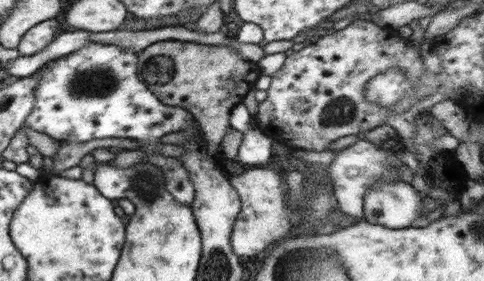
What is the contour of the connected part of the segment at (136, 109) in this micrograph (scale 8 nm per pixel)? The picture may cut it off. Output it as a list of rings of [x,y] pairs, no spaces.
[[[89,42],[88,46],[56,58],[39,68],[33,75],[37,76],[36,102],[26,117],[25,126],[51,136],[64,143],[88,142],[94,138],[130,138],[142,142],[144,147],[138,150],[145,156],[143,162],[153,164],[160,169],[165,178],[165,187],[180,204],[192,204],[195,197],[194,185],[189,174],[178,157],[168,157],[159,153],[162,144],[159,138],[170,132],[176,132],[190,125],[196,125],[193,114],[178,106],[164,105],[155,95],[154,88],[138,78],[139,52],[122,49],[112,44]]]

